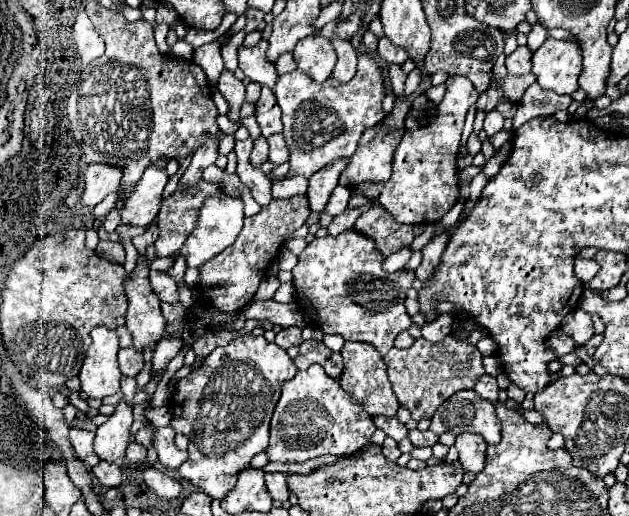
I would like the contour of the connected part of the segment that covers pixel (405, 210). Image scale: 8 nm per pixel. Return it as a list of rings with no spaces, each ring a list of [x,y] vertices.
[[[450,76],[446,80],[446,86],[446,96],[438,104],[436,112],[428,118],[428,122],[418,130],[404,132],[402,142],[394,152],[390,180],[380,184],[368,182],[352,190],[352,194],[360,194],[378,202],[400,224],[426,224],[442,220],[442,214],[446,214],[461,197],[456,162],[466,112],[472,104],[476,104],[478,92],[474,84],[464,76]]]

